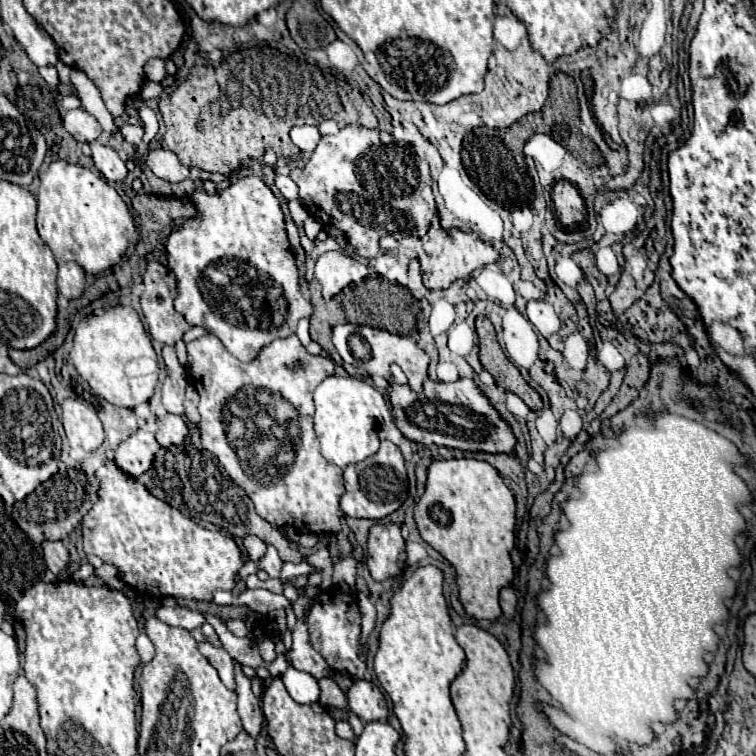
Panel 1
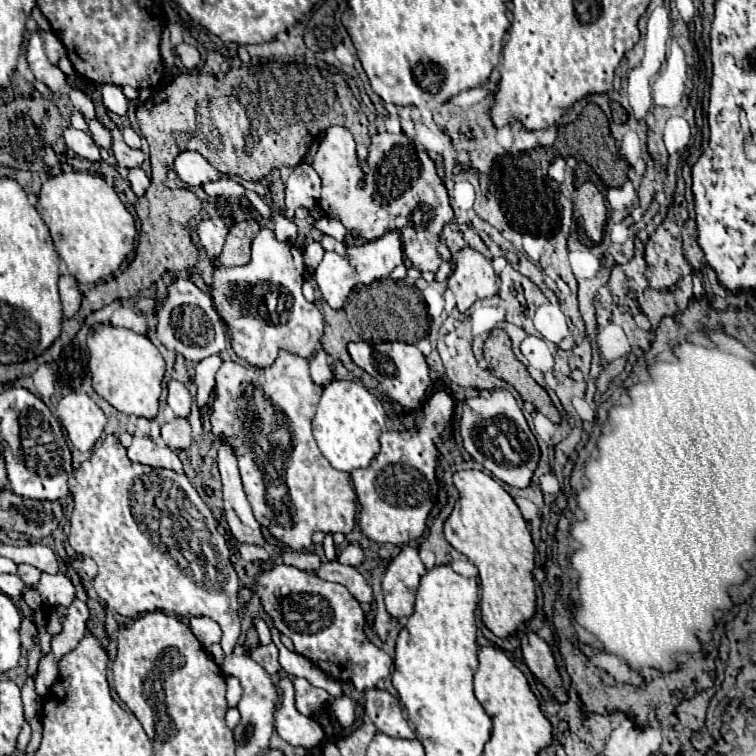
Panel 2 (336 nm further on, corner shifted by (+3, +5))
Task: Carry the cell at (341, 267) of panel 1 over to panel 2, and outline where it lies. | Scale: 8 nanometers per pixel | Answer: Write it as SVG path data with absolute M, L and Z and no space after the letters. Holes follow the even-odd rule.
M325 252L321 264L315 270L315 280L325 302L333 310L339 310L343 306L351 288L357 284L355 270L351 270L347 258L339 256L337 252Z

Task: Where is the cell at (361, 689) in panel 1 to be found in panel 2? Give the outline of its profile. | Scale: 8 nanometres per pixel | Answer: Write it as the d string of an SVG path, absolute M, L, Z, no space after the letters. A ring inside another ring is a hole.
M365 690L365 716L377 726L379 732L393 738L415 738L409 720L403 716L403 708L387 690Z

